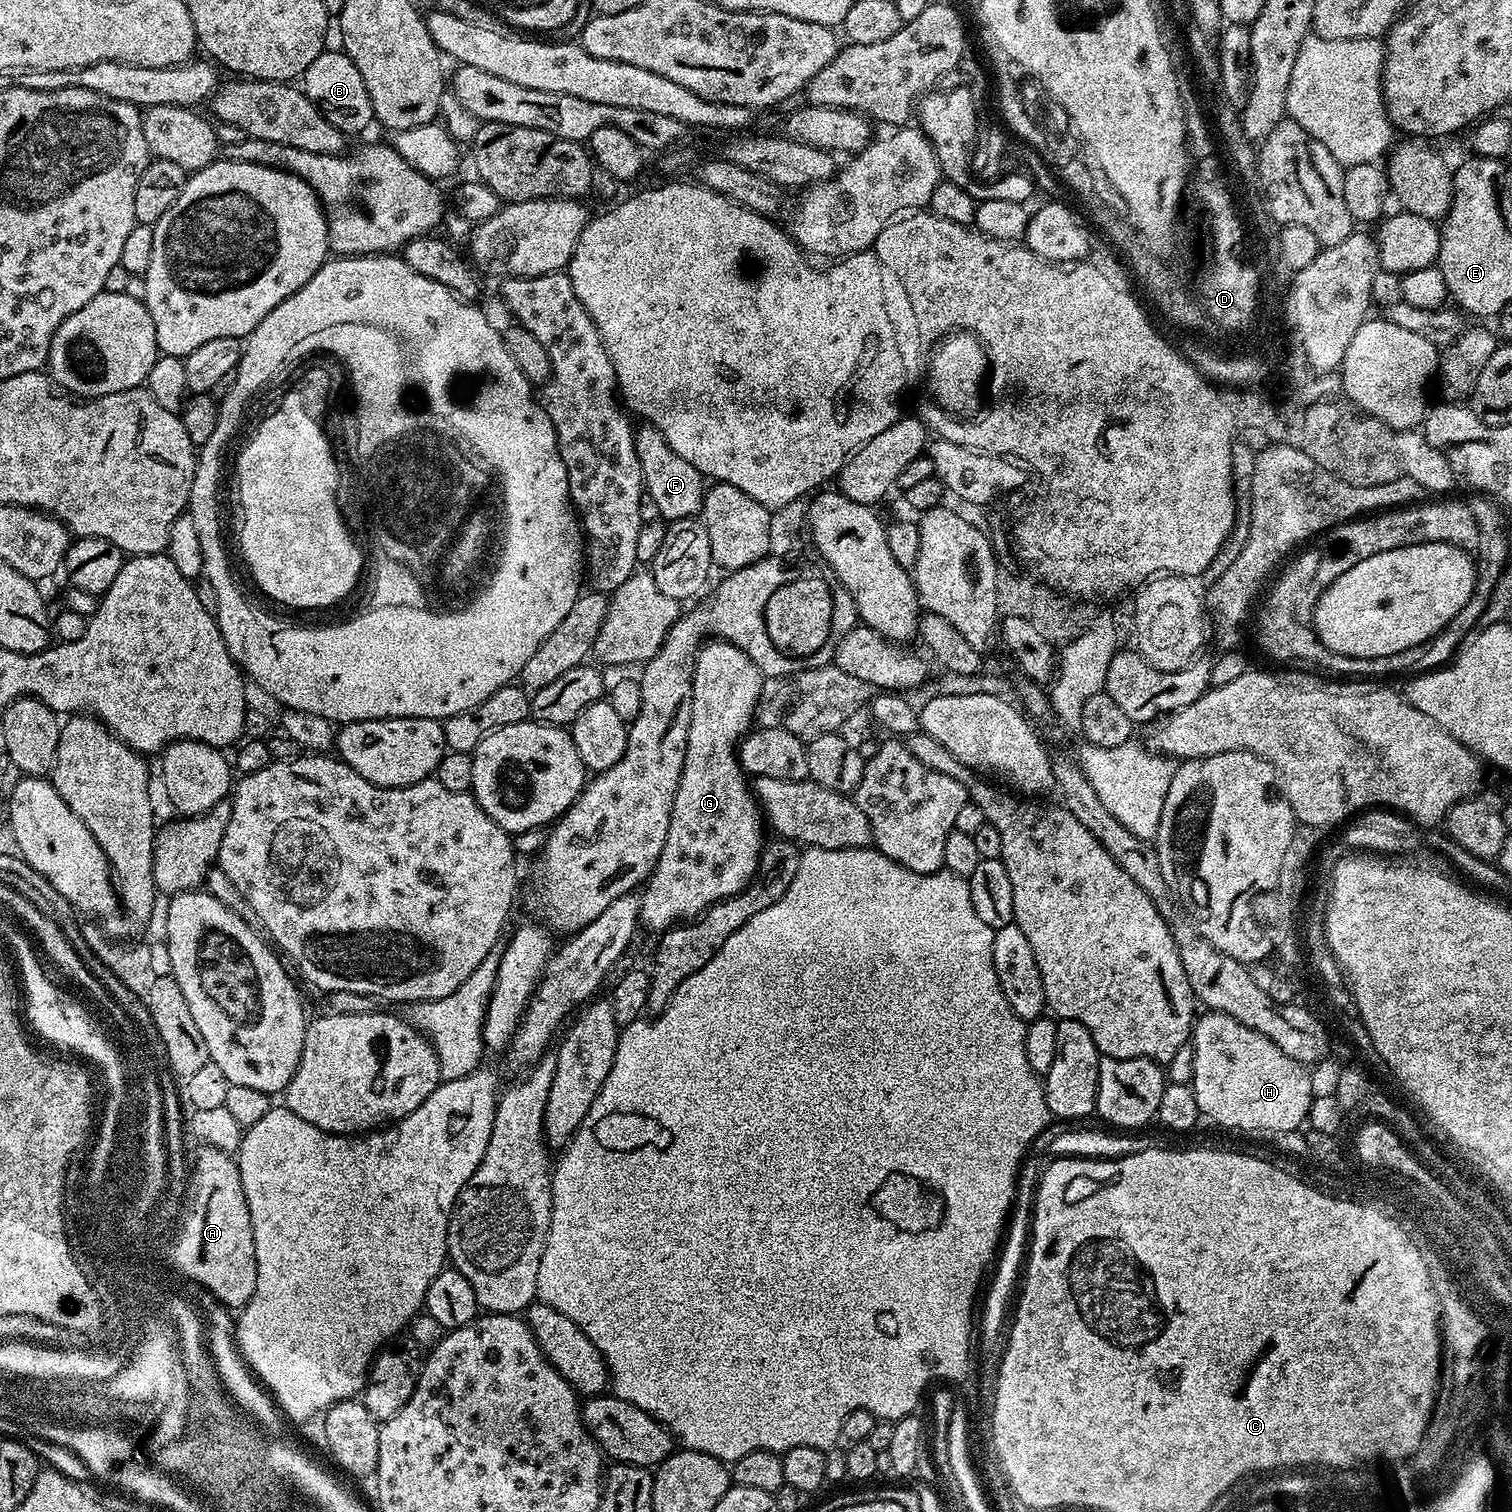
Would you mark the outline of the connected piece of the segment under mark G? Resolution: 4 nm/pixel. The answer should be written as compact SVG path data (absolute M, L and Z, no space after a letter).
M719 638L709 639L700 645L700 651L696 654L696 665L692 671L692 713L690 714L690 730L686 738L686 758L682 762L682 778L678 778L678 790L674 794L674 806L670 810L670 830L666 830L666 846L662 846L662 854L654 866L652 875L648 877L639 893L640 898L640 924L648 927L655 934L663 934L669 928L676 927L677 924L683 924L687 921L696 919L701 912L704 912L712 904L719 900L730 898L738 894L747 886L752 877L756 875L756 869L760 866L760 853L763 852L766 843L766 816L762 811L762 805L756 799L756 793L753 791L753 785L749 777L740 766L738 755L738 745L745 736L748 735L757 719L757 708L759 706L760 691L763 688L765 675L754 666L754 662L738 646L734 646L729 640Z

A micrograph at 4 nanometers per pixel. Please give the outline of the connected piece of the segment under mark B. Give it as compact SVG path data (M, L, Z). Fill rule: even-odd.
M343 50L320 52L318 58L314 58L314 62L310 62L304 71L302 90L339 132L360 132L368 123L373 123L372 103L370 94L366 94L366 82L362 82L358 66L354 66L354 62Z

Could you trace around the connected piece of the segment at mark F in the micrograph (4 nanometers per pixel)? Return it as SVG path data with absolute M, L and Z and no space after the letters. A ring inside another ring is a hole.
M641 423L639 427L634 432L634 450L638 454L640 472L644 475L644 490L650 494L650 498L654 498L654 506L658 506L660 519L671 522L699 517L706 491L705 477L694 470L694 466L690 466L686 458L678 458L678 454L670 450L666 438L662 438L654 425Z

